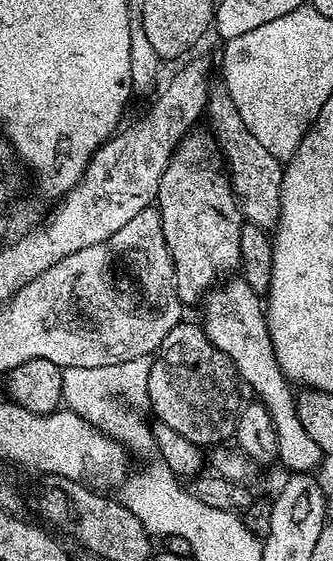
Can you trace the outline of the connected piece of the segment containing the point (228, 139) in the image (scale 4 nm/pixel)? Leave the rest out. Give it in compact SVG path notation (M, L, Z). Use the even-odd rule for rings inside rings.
M226 92L213 93L208 99L206 111L207 129L216 144L223 161L226 173L232 183L232 193L240 207L240 213L247 221L261 228L275 227L280 221L280 184L284 179L284 166L281 159L270 156L254 136L242 124L242 116L238 116L238 108L234 108L234 100Z

